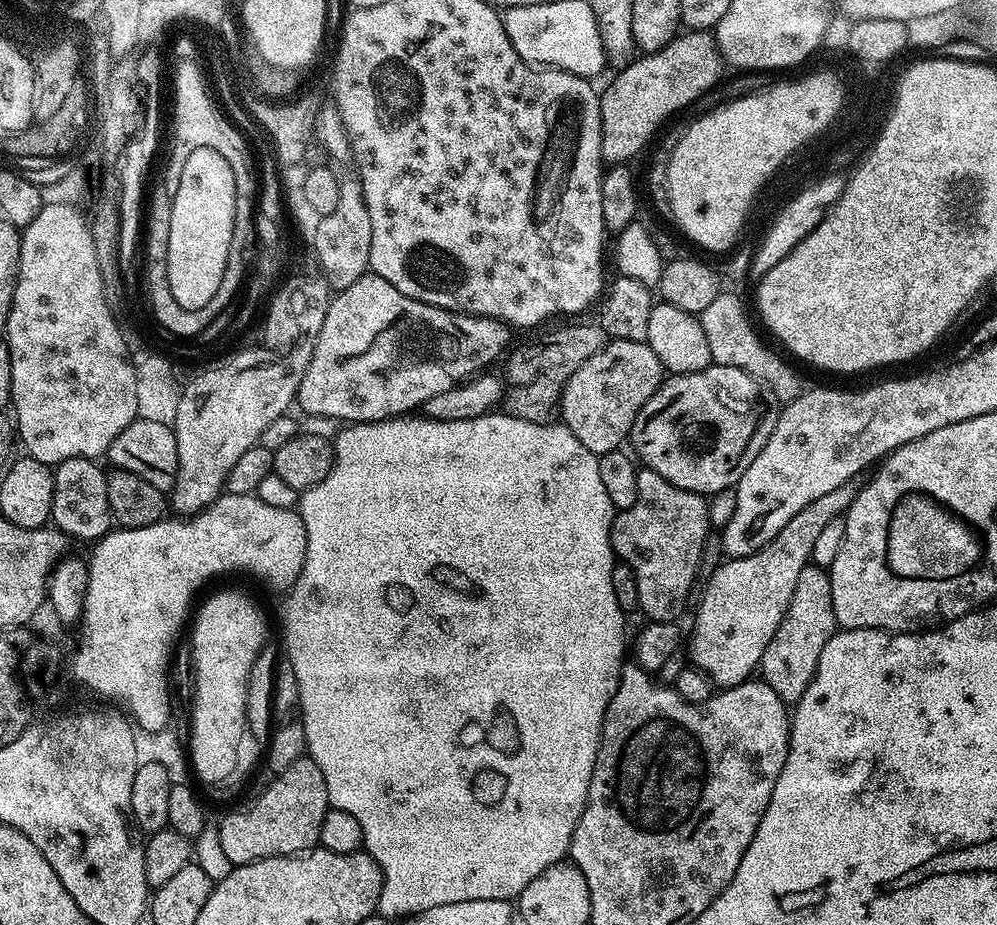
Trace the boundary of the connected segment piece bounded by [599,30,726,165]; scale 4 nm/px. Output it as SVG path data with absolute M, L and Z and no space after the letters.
M708 30L685 31L662 46L662 50L637 55L632 63L615 73L608 89L599 93L601 157L609 165L631 161L631 156L638 155L647 146L648 139L655 137L665 125L664 119L710 91L719 82L724 68L726 64L716 37Z

